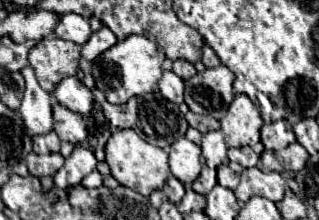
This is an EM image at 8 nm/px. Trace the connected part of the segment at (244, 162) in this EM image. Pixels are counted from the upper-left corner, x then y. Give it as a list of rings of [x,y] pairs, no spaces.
[[[249,146],[239,147],[239,149],[229,149],[229,159],[237,161],[241,167],[255,167],[259,161],[259,155]]]

